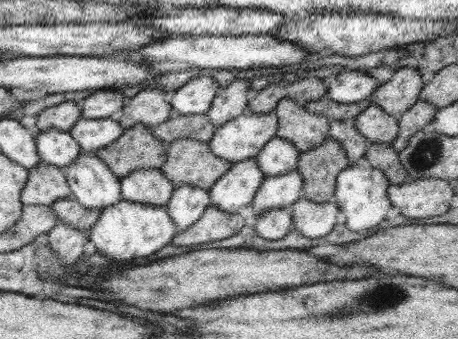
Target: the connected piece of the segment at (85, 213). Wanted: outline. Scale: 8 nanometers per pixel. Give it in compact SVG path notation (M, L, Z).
M74 198L58 199L50 205L50 208L60 221L84 232L88 232L96 224L101 213L101 209L86 208Z

